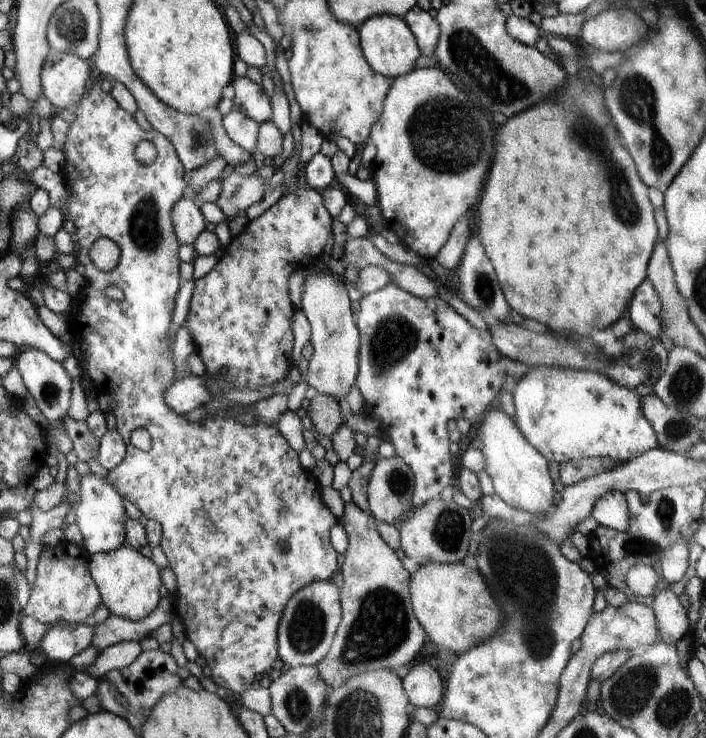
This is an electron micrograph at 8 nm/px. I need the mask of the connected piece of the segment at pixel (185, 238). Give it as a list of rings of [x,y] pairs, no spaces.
[[[189,194],[174,204],[170,218],[180,245],[193,244],[196,236],[206,229],[199,204]]]

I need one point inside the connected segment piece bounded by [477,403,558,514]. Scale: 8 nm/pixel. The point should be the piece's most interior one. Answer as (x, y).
(521, 478)

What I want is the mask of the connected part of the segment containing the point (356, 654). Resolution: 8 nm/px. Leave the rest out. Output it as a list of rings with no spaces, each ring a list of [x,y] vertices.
[[[354,502],[345,504],[343,518],[344,530],[348,535],[348,548],[344,553],[344,564],[339,568],[339,572],[344,577],[344,584],[340,589],[341,622],[328,654],[316,666],[320,678],[330,688],[339,688],[348,678],[364,672],[395,671],[399,666],[411,666],[418,661],[416,654],[422,650],[422,646],[429,644],[410,604],[410,575],[398,560],[395,551],[382,540],[378,528],[379,521]]]

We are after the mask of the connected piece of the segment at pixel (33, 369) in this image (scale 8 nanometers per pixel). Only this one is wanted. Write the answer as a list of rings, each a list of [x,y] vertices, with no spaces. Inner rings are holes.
[[[29,347],[14,357],[14,364],[16,370],[20,372],[20,376],[30,397],[50,423],[62,421],[64,416],[68,416],[72,380],[60,362],[54,361],[39,349]]]

